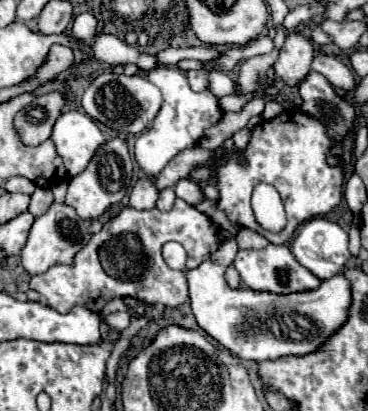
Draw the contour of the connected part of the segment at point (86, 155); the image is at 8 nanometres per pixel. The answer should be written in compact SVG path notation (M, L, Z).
M65 111L55 123L51 139L63 157L69 177L79 175L89 165L97 147L105 143L105 135L95 121L81 111Z

